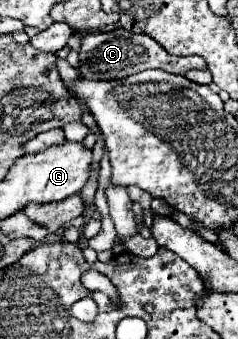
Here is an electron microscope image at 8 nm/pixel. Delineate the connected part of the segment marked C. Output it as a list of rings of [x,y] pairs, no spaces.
[[[122,27],[110,33],[86,33],[82,37],[82,47],[78,57],[80,57],[80,67],[78,67],[80,77],[94,79],[94,81],[124,79],[146,69],[162,69],[172,75],[186,75],[190,69],[206,69],[206,63],[202,61],[202,57],[196,57],[196,55],[174,57],[166,53],[152,37],[144,33],[128,33]]]

